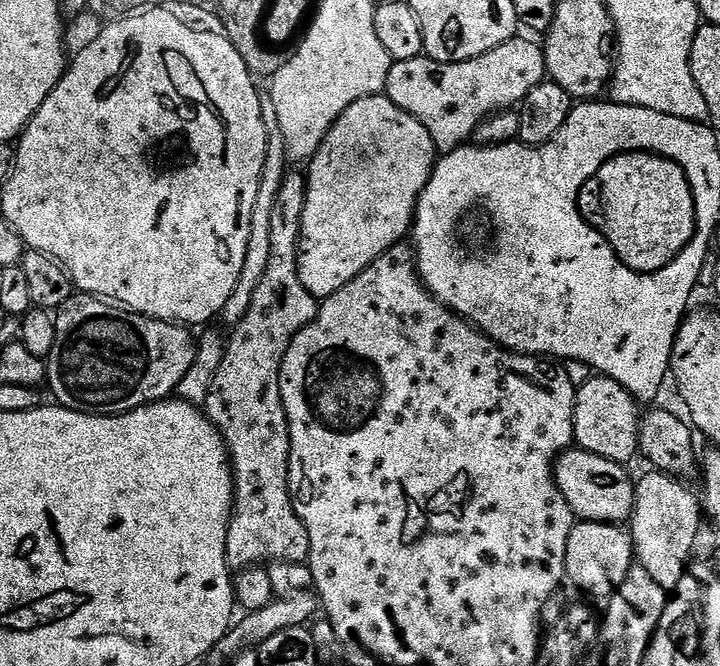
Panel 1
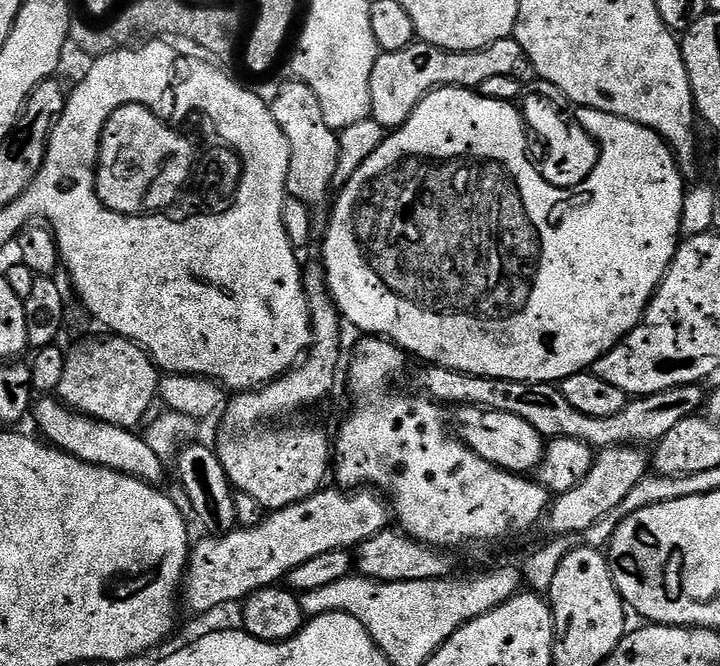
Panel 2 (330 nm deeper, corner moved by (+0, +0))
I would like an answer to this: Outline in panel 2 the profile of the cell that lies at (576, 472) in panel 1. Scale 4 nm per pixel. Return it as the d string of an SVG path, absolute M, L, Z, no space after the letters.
M471 406L457 407L455 412L455 435L464 441L464 444L471 452L478 454L486 462L497 464L497 466L503 468L505 472L528 474L531 473L528 472L531 468L532 471L539 469L540 461L544 459L546 451L546 440L545 437L540 435L538 430L534 430L534 426L530 426L530 422L522 422L522 418L514 418L514 414L506 414L505 412L486 412L482 408L473 408Z

